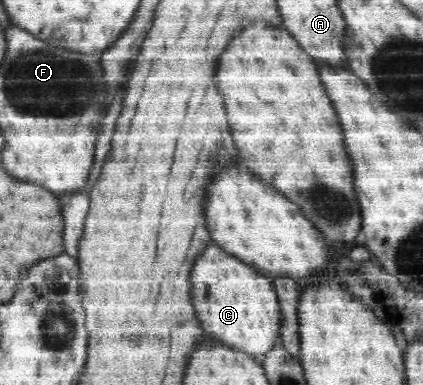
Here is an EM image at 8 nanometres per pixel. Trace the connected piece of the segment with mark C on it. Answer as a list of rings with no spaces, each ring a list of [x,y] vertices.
[[[218,244],[210,245],[201,256],[202,258],[194,261],[194,290],[192,290],[193,305],[201,327],[206,334],[212,334],[223,345],[241,350],[259,359],[280,343],[281,307],[273,281],[239,258],[228,254]]]

